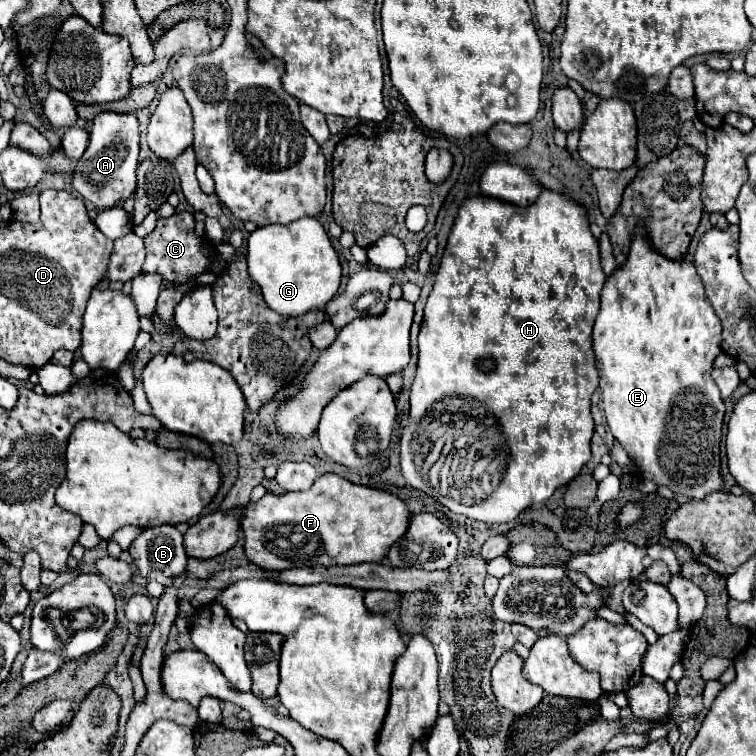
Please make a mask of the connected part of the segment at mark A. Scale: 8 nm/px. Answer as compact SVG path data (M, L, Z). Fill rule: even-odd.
M102 112L90 122L90 144L72 174L72 186L94 208L114 208L134 192L138 166L138 138L140 130L136 114Z

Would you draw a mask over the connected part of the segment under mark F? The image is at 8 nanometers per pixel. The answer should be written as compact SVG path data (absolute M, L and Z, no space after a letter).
M322 474L316 478L310 490L288 492L282 496L266 494L258 502L250 502L246 508L246 518L242 520L244 532L244 552L252 564L262 570L286 570L296 566L338 566L338 564L360 564L360 562L382 562L388 548L406 536L412 512L404 500L386 490L376 490L370 486L352 484L336 474Z

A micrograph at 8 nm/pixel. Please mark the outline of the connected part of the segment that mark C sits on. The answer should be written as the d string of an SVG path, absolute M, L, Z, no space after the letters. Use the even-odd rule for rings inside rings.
M180 212L170 218L158 220L156 228L144 238L144 244L146 244L146 262L144 262L142 270L144 272L160 272L166 278L166 282L162 284L160 296L158 296L156 312L166 322L174 324L174 320L172 320L174 306L180 302L180 298L186 292L192 290L190 286L186 286L186 280L208 270L208 266L214 258L214 248L208 248L206 242L194 234L194 214L190 214L190 212Z

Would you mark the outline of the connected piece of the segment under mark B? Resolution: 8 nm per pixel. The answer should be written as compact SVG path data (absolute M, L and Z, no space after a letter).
M156 526L144 530L128 548L140 576L156 580L162 586L170 584L170 578L186 570L186 552L182 534L174 526Z

